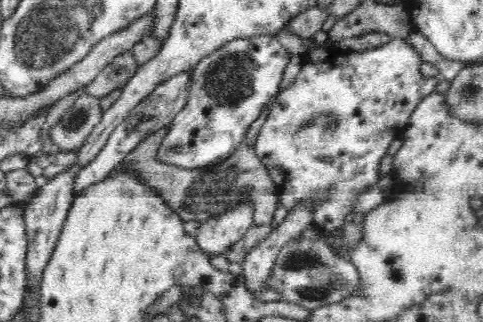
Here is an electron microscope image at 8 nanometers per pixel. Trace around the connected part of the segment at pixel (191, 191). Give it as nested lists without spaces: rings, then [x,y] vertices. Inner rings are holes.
[[[164,126],[143,139],[135,150],[131,151],[123,160],[121,168],[126,172],[134,172],[143,186],[152,190],[171,212],[175,212],[183,222],[205,222],[215,218],[222,211],[235,206],[239,199],[251,199],[254,207],[254,224],[271,223],[273,211],[277,202],[277,184],[260,162],[253,145],[243,141],[238,145],[233,156],[223,161],[222,165],[211,169],[192,171],[177,169],[171,165],[164,165],[156,158],[156,153],[167,134],[168,126]]]

